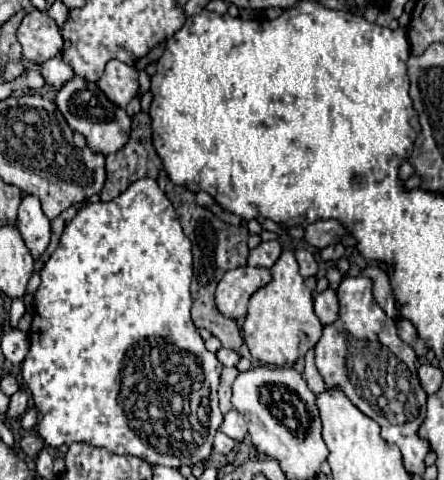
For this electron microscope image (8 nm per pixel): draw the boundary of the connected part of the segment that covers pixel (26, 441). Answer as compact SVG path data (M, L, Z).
M24 435L20 441L18 441L18 445L20 445L20 449L28 455L28 457L36 457L38 455L38 451L44 447L44 443L42 443L42 439L40 437L36 437L36 435Z

